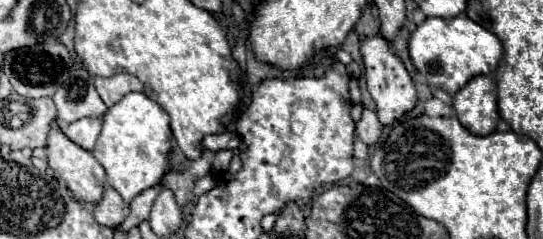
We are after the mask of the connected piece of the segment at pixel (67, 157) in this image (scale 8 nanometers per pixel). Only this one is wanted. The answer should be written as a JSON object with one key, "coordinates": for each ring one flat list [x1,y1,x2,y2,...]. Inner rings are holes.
{"coordinates":[[53,122,53,128,51,128,49,140,47,140,47,160,49,160,49,166,53,168,55,176,67,184,67,188,73,192,73,196,79,202,91,202,91,204,99,202,99,198,103,196,103,188,105,188,105,170,93,158,91,152,83,150,81,146,77,146,63,134,59,122]]}

